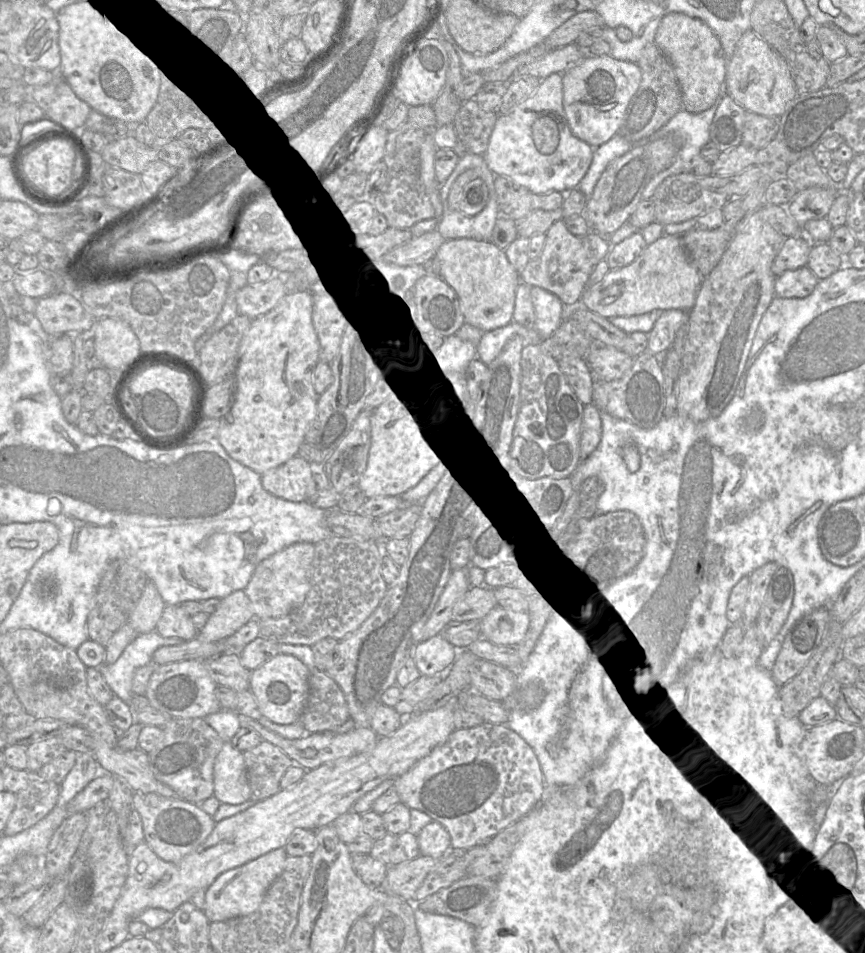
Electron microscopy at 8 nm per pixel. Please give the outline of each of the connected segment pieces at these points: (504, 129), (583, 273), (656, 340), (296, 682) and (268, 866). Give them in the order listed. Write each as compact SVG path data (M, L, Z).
M552 73L541 79L532 95L507 113L498 114L484 159L495 176L506 176L535 194L567 193L578 188L591 165L593 154L594 148L572 133L564 111L562 74Z
M565 220L556 221L546 232L546 241L542 253L530 260L520 272L520 280L529 286L537 286L556 295L564 305L580 301L586 284L595 266L606 259L611 244L607 237L593 231L584 236L575 236L569 232Z
M670 309L662 311L648 334L648 351L656 356L664 357L671 347L679 328L685 322L689 311Z
M279 653L250 673L250 690L261 714L277 724L291 724L301 720L309 694L308 667L297 657Z
M278 848L221 873L205 892L204 913L208 920L225 921L254 913L262 903L269 887L284 871L287 857L285 848Z

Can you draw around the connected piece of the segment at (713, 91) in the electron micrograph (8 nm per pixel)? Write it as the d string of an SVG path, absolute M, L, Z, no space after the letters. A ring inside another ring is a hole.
M671 12L661 18L654 42L674 67L682 91L683 108L700 113L712 107L726 87L727 67L721 42L713 30L701 19Z

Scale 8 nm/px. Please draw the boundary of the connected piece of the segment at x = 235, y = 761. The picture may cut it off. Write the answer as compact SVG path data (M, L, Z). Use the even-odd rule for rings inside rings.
M224 741L214 762L214 795L221 803L241 804L250 800L243 752Z

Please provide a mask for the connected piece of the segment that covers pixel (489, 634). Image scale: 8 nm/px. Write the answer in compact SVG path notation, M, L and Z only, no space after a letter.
M496 605L481 619L482 637L495 644L517 645L526 636L530 615Z

